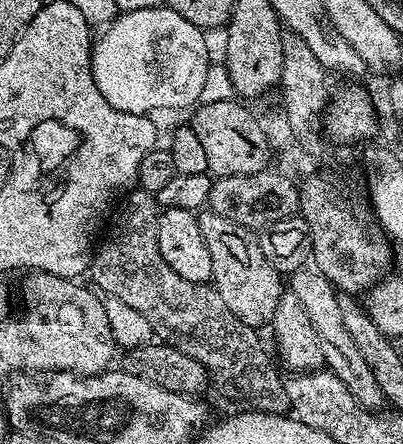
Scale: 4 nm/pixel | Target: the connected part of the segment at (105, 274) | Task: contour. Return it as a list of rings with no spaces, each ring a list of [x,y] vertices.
[[[135,188],[126,195],[125,201],[127,203],[115,227],[94,251],[90,281],[104,295],[121,300],[121,304],[129,304],[129,308],[141,312],[141,316],[145,316],[155,329],[156,339],[185,352],[185,356],[193,356],[197,364],[206,368],[208,379],[214,385],[216,382],[229,397],[262,414],[287,414],[291,405],[283,387],[285,378],[279,375],[276,359],[267,355],[259,339],[260,331],[233,316],[214,285],[181,280],[181,276],[165,264],[161,244],[157,244],[161,207],[156,195]]]

